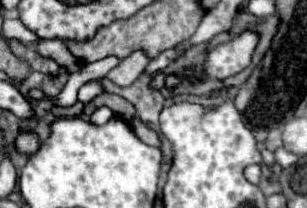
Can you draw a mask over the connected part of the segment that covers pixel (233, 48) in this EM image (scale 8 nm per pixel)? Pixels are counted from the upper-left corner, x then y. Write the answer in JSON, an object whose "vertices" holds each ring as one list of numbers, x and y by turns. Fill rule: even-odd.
{"vertices":[[252,31,232,35,230,43,218,45,206,55,206,63,204,63,206,75,210,79,226,79,230,75,240,73,250,65,256,43,258,43,258,35]]}

